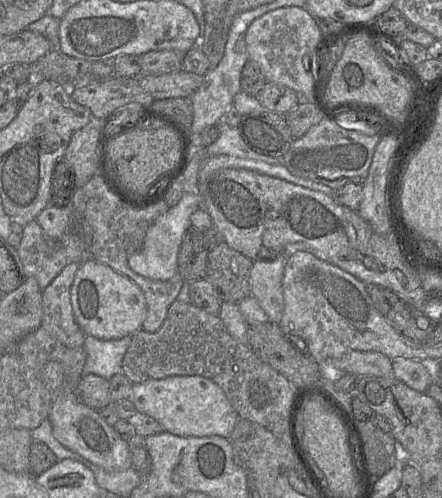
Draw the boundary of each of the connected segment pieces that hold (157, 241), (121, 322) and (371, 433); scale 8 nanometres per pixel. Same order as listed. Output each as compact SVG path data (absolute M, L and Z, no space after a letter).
M187 191L181 200L160 215L148 228L140 250L128 257L129 267L137 274L152 280L168 280L178 271L177 256L183 236L191 226L190 217L200 207L197 191Z
M92 258L80 265L71 286L70 298L74 319L82 332L101 340L116 340L141 330L147 316L141 288L127 276Z
M356 420L364 442L370 476L375 482L395 465L395 438L385 433L372 421Z

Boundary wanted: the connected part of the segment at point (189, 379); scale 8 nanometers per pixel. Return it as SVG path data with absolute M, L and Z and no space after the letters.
M198 375L169 376L133 384L129 399L138 412L154 418L163 426L164 431L176 436L221 436L229 439L239 418L223 390L210 379Z

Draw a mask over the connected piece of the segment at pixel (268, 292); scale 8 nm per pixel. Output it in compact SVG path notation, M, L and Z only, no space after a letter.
M283 254L272 260L256 260L250 273L251 295L268 316L268 321L276 324L284 311L282 280L286 257Z

